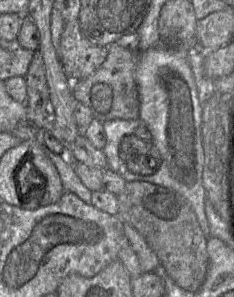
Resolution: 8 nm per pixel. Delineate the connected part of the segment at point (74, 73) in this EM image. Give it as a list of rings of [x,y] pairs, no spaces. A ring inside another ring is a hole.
[[[79,20],[65,24],[59,58],[65,73],[71,80],[80,80],[93,74],[105,61],[108,46],[91,43],[81,32]]]

